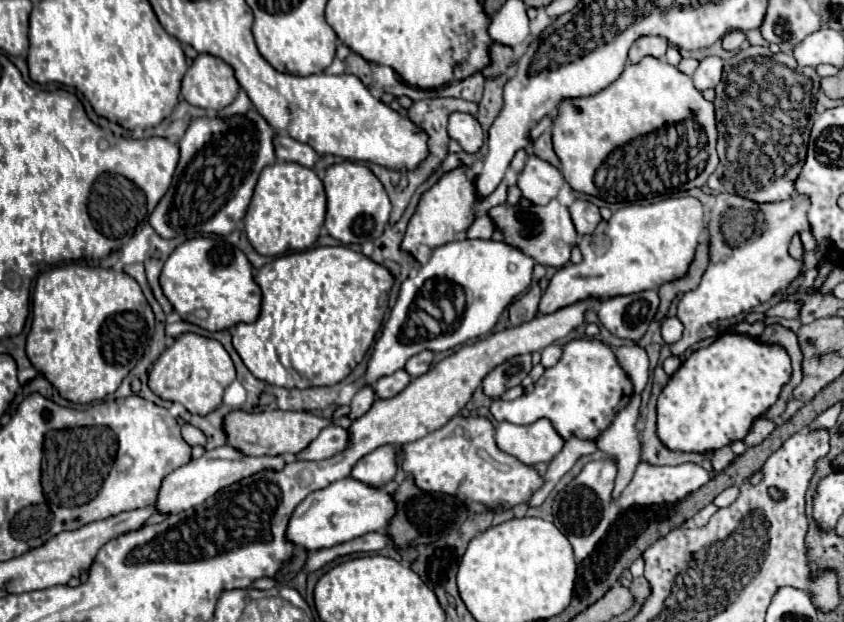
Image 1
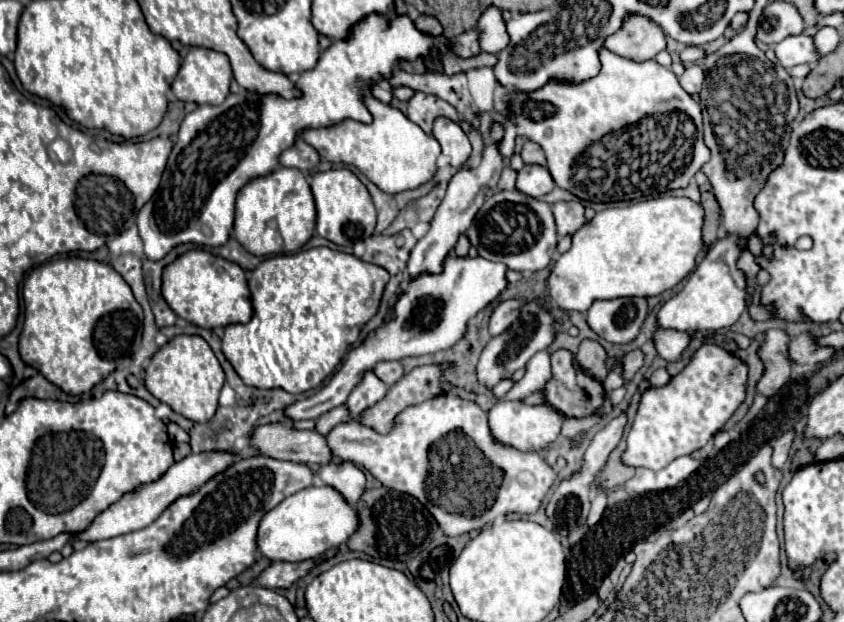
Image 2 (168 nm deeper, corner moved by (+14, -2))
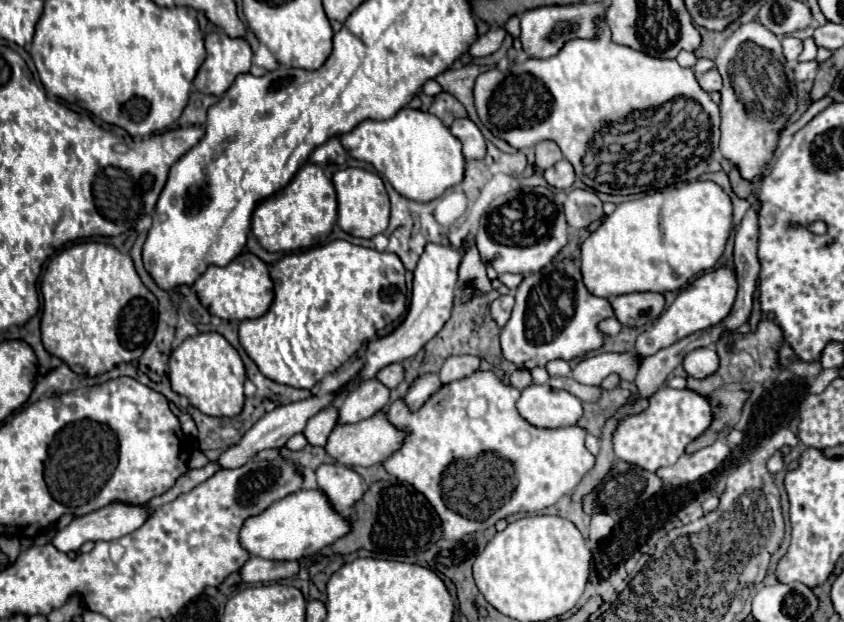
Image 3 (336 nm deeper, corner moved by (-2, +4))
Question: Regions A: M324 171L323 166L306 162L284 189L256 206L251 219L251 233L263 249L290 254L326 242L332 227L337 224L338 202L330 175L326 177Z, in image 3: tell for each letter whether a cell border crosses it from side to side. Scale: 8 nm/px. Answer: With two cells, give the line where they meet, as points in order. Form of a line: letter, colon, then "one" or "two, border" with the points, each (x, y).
A: one

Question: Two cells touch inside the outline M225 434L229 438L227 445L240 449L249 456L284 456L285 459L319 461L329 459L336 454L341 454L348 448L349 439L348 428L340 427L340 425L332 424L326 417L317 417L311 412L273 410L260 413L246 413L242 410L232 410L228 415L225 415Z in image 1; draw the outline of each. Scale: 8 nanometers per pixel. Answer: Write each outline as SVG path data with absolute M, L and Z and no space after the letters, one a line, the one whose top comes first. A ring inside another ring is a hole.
M232 410L225 415L225 434L229 438L227 445L240 449L249 456L284 456L294 459L295 455L304 451L317 439L324 427L331 424L326 417L317 417L311 412L273 410L260 413L246 413L242 410Z
M329 424L324 427L318 434L317 439L310 443L304 451L295 455L295 460L319 461L329 459L336 454L341 454L348 448L349 443L348 428L340 427L340 425Z

